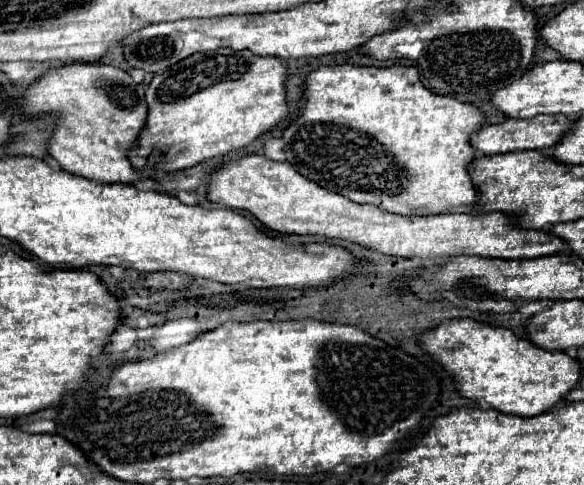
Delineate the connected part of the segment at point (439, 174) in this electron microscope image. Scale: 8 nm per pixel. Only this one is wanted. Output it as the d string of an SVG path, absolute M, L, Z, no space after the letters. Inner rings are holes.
M320 66L318 70L312 70L306 80L304 80L304 98L306 98L306 106L302 110L302 114L290 122L284 132L282 132L282 140L284 140L284 154L286 160L308 180L316 182L318 186L338 192L346 198L350 198L352 202L358 204L374 204L386 212L394 212L394 214L420 214L420 216L428 216L428 214L444 214L450 212L452 208L466 208L472 206L478 200L478 192L474 188L474 184L470 182L470 174L468 174L468 164L474 158L474 148L470 144L470 136L474 132L478 132L480 128L480 120L484 118L482 112L478 108L474 108L472 104L464 104L458 102L450 96L436 96L430 90L426 90L420 82L420 74L414 66L392 66L392 68L374 68L374 66Z

